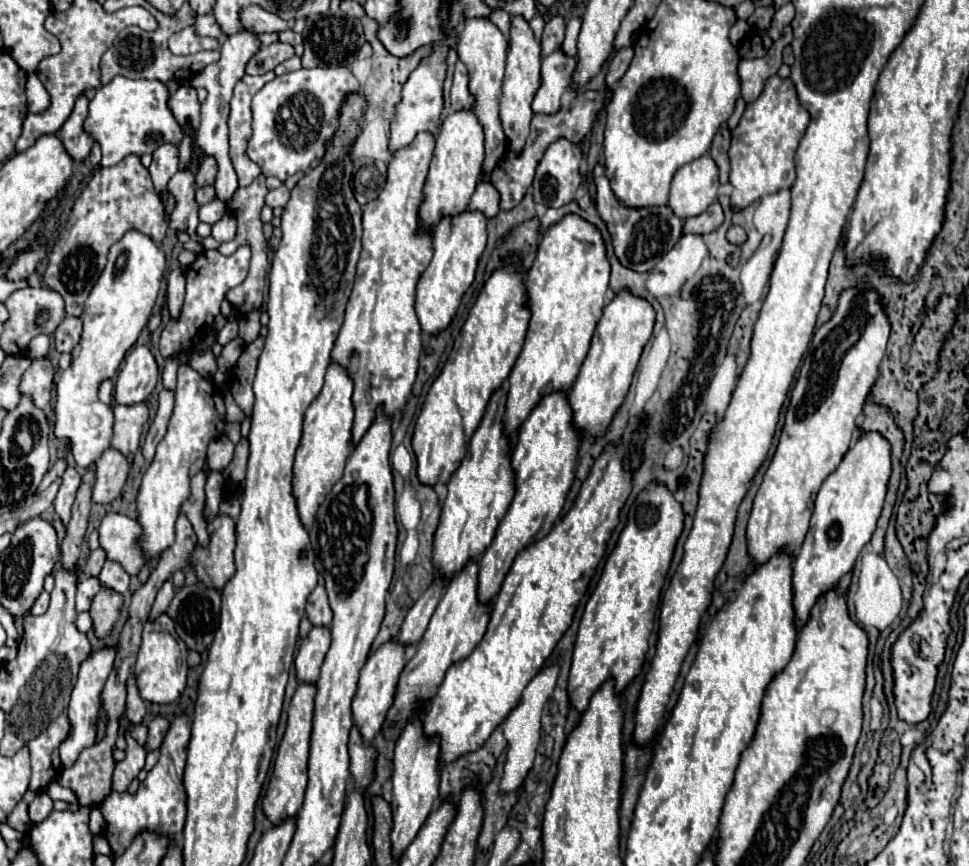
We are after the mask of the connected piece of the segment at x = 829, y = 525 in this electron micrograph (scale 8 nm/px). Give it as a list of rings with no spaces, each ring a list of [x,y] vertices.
[[[867,432],[853,442],[839,468],[823,482],[815,500],[809,532],[793,562],[793,610],[797,630],[809,620],[817,598],[839,584],[853,568],[863,546],[871,540],[891,476],[889,450],[891,448],[881,434]]]

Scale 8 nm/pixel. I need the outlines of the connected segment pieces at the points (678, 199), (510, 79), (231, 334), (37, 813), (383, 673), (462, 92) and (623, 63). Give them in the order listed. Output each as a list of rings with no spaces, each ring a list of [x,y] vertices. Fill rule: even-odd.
[[[705,154],[675,172],[667,206],[681,220],[699,216],[709,208],[709,204],[715,202],[717,188],[717,166],[711,162],[711,156]]]
[[[515,16],[511,20],[511,32],[509,32],[509,54],[507,54],[507,66],[505,66],[505,80],[503,80],[503,94],[499,98],[499,116],[503,122],[503,130],[509,140],[509,148],[519,154],[525,146],[529,124],[533,118],[531,100],[535,96],[535,90],[539,88],[539,66],[541,66],[541,48],[535,40],[529,22],[521,16]]]
[[[228,321],[227,324],[218,331],[218,343],[221,346],[227,345],[231,340],[238,337],[239,326],[237,321]]]
[[[47,792],[37,794],[35,800],[29,804],[29,818],[31,818],[31,822],[37,824],[43,818],[47,818],[51,814],[51,810],[53,810],[53,800],[49,798],[49,794]]]
[[[391,640],[391,642],[387,642],[387,646],[381,646],[373,656],[369,656],[369,660],[365,662],[365,666],[361,670],[361,676],[357,682],[357,692],[351,702],[351,712],[353,712],[353,722],[359,728],[363,742],[373,740],[373,736],[379,732],[379,728],[383,724],[387,710],[391,708],[395,686],[397,686],[403,666],[405,666],[403,654],[405,654],[405,646],[399,646],[395,640]]]
[[[457,60],[455,64],[455,74],[453,74],[453,86],[451,86],[451,108],[453,110],[465,110],[471,104],[471,94],[467,90],[467,68],[463,62]]]
[[[623,48],[617,50],[611,64],[609,64],[609,72],[607,72],[607,86],[615,88],[615,84],[621,80],[621,76],[627,72],[631,60],[633,60],[633,48]]]

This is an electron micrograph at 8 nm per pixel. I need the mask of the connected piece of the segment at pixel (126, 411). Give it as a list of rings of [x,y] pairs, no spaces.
[[[143,402],[139,406],[119,406],[119,404],[115,404],[113,416],[115,416],[115,424],[113,424],[111,448],[119,450],[127,458],[127,462],[131,464],[133,456],[137,452],[137,446],[139,446],[143,424],[149,418],[149,410]]]

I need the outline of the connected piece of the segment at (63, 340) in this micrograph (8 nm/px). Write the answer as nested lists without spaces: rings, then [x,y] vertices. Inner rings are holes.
[[[65,316],[63,322],[55,330],[55,348],[57,352],[71,352],[81,338],[81,318]]]

